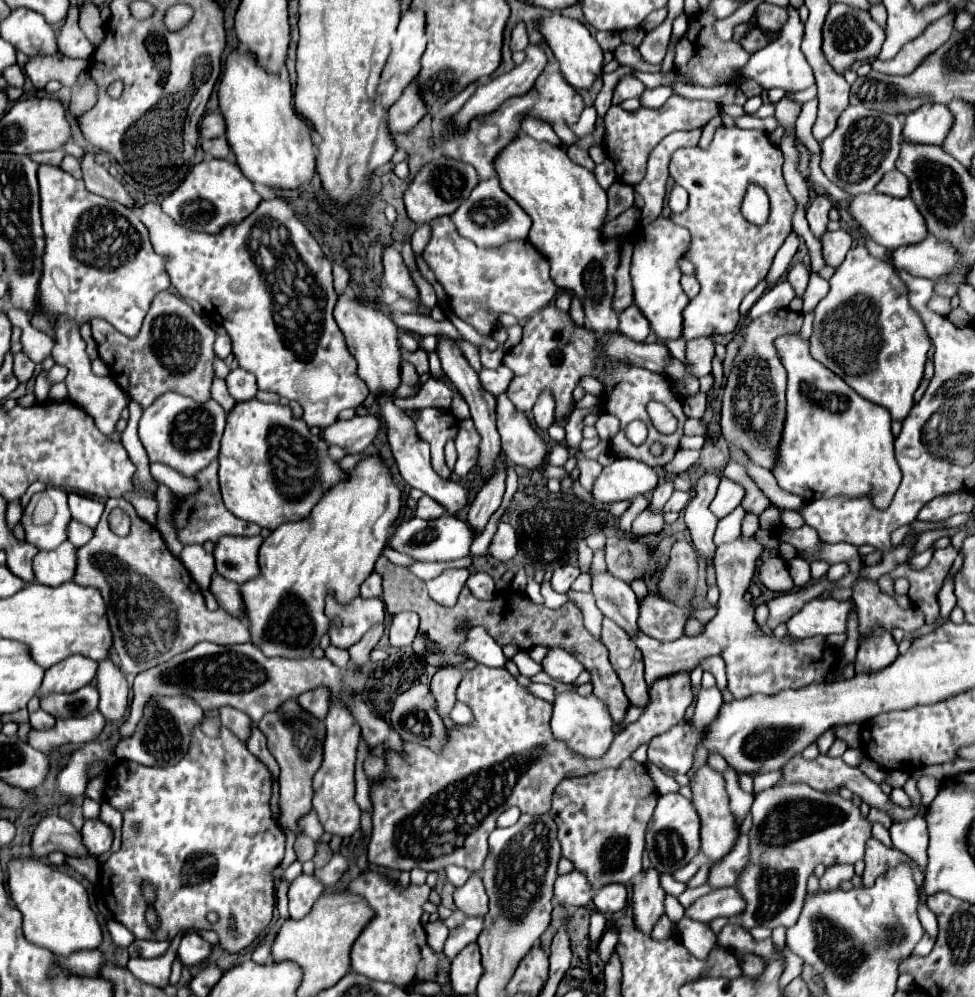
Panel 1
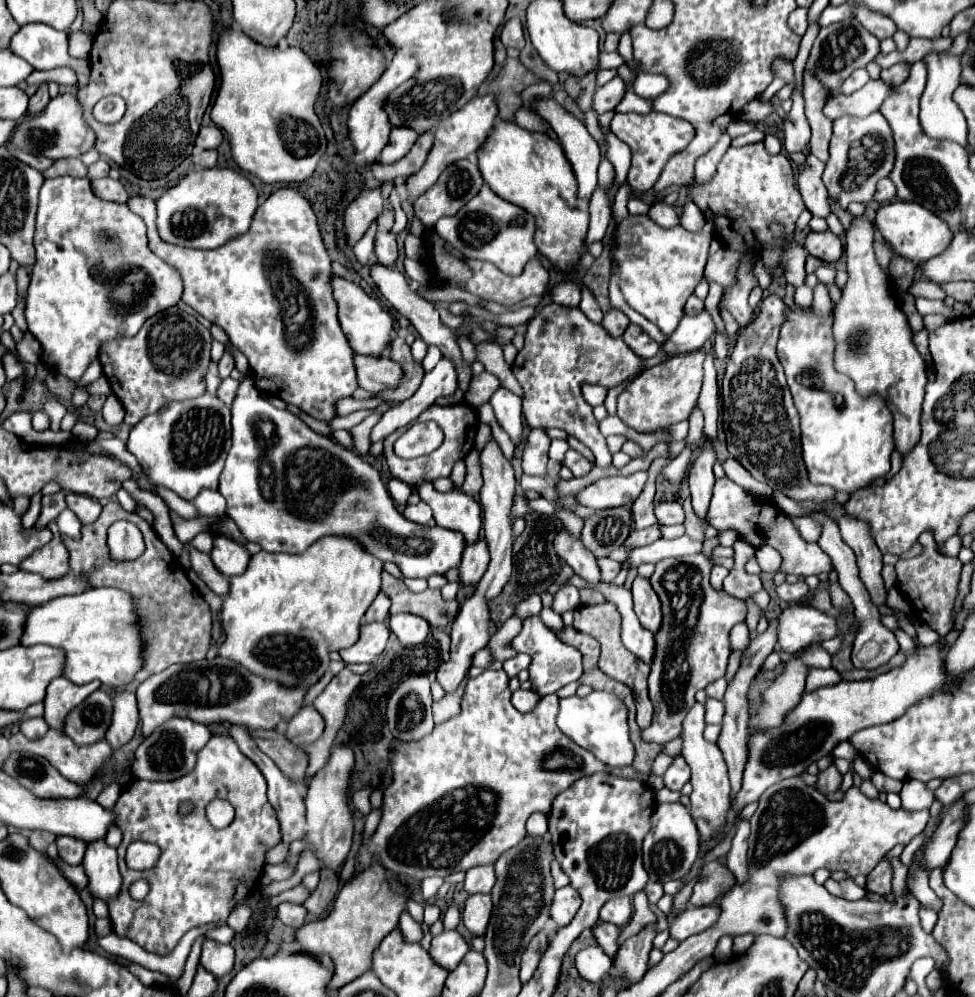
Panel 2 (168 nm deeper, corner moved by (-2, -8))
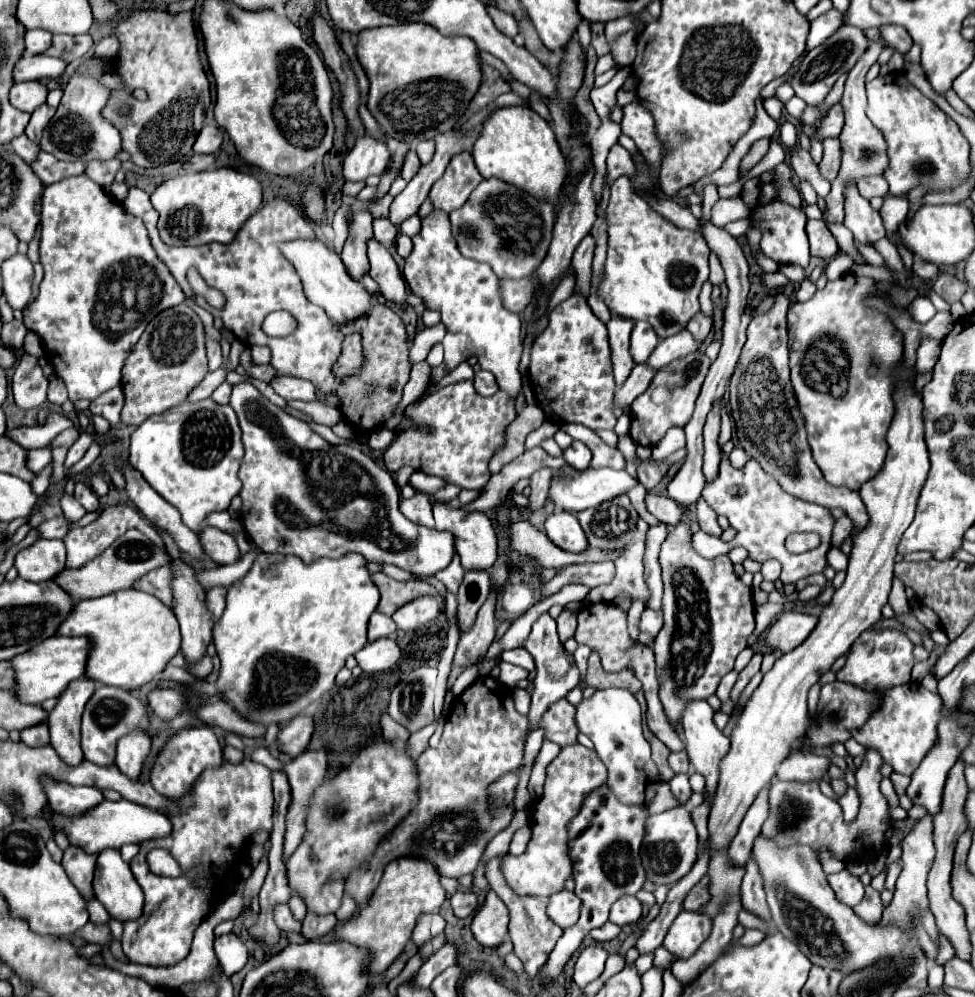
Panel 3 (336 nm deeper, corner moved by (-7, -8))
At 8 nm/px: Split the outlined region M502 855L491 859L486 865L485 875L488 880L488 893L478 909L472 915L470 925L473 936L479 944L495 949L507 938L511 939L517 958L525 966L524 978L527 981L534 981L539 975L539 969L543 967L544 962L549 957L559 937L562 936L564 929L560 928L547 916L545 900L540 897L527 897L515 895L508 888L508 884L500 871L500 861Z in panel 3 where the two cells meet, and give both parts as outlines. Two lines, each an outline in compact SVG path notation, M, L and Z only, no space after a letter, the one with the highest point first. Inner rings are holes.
M502 855L491 859L486 865L485 875L487 877L489 885L488 889L494 890L498 894L499 899L503 900L509 912L509 924L508 924L508 939L511 939L514 950L512 951L517 955L517 958L523 962L525 966L524 978L527 981L534 981L539 975L539 969L543 967L544 962L549 957L550 952L554 948L559 937L562 936L564 929L560 928L550 920L547 916L545 900L540 897L530 896L527 897L515 895L508 888L508 884L504 879L502 872L500 871L500 861L502 861Z
M488 889L483 902L472 915L470 929L479 944L495 949L508 937L509 920L507 905L494 890Z

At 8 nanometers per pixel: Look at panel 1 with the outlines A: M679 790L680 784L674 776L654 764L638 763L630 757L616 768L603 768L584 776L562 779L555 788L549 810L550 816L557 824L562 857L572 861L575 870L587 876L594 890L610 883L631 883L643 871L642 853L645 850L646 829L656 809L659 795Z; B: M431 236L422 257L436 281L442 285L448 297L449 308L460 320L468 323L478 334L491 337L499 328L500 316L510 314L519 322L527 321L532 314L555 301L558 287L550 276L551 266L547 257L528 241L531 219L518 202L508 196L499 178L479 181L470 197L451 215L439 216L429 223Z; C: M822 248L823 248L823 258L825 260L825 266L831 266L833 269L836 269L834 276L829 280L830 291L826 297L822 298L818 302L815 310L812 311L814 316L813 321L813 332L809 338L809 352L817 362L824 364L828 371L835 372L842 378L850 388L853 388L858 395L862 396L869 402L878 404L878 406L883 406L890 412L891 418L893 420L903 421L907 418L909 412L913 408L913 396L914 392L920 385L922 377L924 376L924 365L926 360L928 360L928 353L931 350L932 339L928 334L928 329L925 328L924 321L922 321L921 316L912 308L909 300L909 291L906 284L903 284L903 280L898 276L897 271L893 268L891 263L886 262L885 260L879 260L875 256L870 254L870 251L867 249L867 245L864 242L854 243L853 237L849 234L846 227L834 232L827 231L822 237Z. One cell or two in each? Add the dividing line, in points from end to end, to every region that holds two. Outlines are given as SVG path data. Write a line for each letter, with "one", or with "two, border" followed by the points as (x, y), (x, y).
A: two, border (646, 763), (647, 773), (659, 794)
B: two, border (451, 215), (455, 228), (479, 247), (498, 246), (510, 239), (526, 239)
C: two, border (855, 243), (845, 256), (836, 269)

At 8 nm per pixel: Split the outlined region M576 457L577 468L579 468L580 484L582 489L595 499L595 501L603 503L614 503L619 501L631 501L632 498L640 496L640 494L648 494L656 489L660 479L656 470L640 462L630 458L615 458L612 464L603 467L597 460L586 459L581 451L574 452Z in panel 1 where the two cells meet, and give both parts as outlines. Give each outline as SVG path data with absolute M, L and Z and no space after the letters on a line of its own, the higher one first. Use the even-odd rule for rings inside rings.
M581 451L574 452L576 457L577 468L579 468L580 474L580 484L582 489L586 491L589 495L593 495L593 486L597 478L603 470L603 466L597 462L597 460L586 459L583 457Z
M615 458L612 464L603 467L600 477L593 486L593 499L603 503L614 503L619 501L631 501L640 494L648 494L656 489L660 479L657 472L651 466L630 458Z

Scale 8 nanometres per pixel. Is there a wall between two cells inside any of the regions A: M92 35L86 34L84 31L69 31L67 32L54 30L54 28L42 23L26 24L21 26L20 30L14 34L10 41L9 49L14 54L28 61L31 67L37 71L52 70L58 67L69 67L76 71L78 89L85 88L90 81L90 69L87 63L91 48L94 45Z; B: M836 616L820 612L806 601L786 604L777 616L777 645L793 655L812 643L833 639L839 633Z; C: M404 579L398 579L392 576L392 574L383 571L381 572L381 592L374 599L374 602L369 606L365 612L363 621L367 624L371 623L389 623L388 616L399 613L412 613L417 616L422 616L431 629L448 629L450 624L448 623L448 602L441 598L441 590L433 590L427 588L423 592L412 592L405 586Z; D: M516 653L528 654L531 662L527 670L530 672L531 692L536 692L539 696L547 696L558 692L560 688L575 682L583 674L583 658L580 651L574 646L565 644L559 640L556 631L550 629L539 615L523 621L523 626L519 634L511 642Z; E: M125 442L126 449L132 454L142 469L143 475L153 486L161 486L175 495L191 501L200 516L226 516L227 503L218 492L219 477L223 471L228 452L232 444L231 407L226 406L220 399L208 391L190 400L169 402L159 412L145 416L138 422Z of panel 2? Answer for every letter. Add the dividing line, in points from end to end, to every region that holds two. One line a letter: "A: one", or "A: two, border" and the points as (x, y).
A: two, border (67, 34), (68, 53), (72, 57), (82, 58), (85, 61)
B: one
C: two, border (381, 590), (390, 600), (388, 611), (391, 614)
D: one
E: two, border (216, 491), (212, 488), (203, 488), (190, 500)

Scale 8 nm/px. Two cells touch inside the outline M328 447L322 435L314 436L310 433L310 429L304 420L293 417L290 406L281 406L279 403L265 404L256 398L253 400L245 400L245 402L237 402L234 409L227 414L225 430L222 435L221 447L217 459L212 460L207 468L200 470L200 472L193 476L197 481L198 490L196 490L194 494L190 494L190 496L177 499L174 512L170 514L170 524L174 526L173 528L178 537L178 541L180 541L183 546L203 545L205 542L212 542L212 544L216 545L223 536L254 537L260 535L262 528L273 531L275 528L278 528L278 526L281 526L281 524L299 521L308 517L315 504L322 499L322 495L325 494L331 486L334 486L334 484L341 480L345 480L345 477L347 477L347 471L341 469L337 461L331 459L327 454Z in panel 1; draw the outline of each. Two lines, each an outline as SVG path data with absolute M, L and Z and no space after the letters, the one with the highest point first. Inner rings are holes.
M256 398L237 402L234 409L227 414L217 457L217 479L226 509L236 518L258 524L260 529L267 528L269 531L286 522L308 517L315 504L322 499L322 495L347 477L347 471L341 469L337 461L327 454L328 447L322 435L314 436L304 420L293 417L290 406L265 404Z
M214 459L207 468L195 474L193 477L197 481L198 490L190 496L177 499L174 512L170 514L170 524L174 526L178 541L183 546L203 545L205 542L212 542L216 545L223 536L254 537L260 535L261 529L258 524L240 520L226 509L219 488L217 469L219 469L219 461Z

